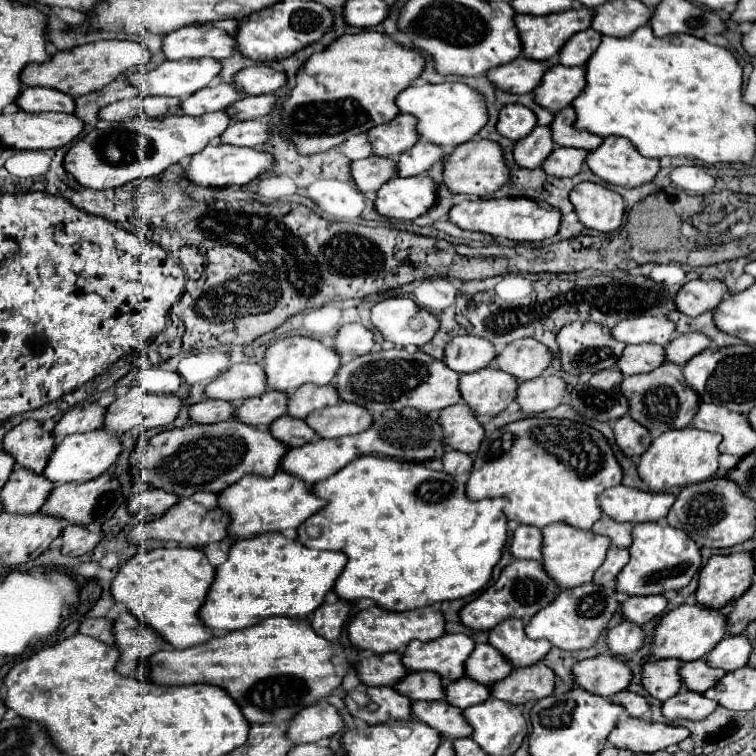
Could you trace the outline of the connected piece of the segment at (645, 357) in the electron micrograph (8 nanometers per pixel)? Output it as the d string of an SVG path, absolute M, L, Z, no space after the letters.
M645 343L645 345L627 345L621 353L621 359L617 359L617 369L623 375L639 375L653 371L653 367L659 367L665 361L665 351L661 345Z

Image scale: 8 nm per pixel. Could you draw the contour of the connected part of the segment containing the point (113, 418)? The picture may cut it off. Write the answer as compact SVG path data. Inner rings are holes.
M131 385L127 393L119 395L105 411L103 429L113 435L123 435L133 427L155 429L167 427L183 407L175 395L153 395L143 387Z

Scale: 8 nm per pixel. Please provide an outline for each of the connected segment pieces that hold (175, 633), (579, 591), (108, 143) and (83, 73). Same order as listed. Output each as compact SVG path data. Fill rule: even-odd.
M161 547L145 553L141 548L119 567L111 581L113 599L127 605L135 617L139 617L147 627L153 627L161 639L175 649L185 649L211 639L213 633L197 615L215 579L215 567L207 561L205 553L193 547Z
M613 581L607 585L585 583L573 589L565 589L549 607L545 607L545 611L537 611L537 615L533 615L533 619L525 625L525 635L529 639L547 639L553 647L563 651L593 647L601 631L607 627L609 619L621 609L621 603L615 595L617 591Z
M225 111L189 117L169 115L163 119L133 119L125 123L99 123L95 131L85 135L65 157L65 171L81 185L91 189L113 189L135 179L155 177L173 163L189 161L207 143L221 137L229 127Z
M95 41L95 43L87 43L69 51L61 51L57 55L51 57L51 61L47 63L31 63L23 69L21 73L21 81L25 85L43 85L43 87L51 87L69 95L87 95L87 93L95 93L103 87L107 87L111 81L115 81L121 73L125 73L131 67L139 67L139 69L147 69L147 65L151 63L151 51L147 49L147 45L139 43L139 41Z

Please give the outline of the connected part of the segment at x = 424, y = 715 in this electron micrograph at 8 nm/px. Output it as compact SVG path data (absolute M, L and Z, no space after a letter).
M413 701L413 715L421 723L441 731L449 741L469 737L473 733L469 723L461 717L461 709L451 707L447 701Z

